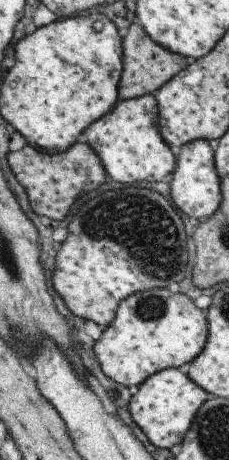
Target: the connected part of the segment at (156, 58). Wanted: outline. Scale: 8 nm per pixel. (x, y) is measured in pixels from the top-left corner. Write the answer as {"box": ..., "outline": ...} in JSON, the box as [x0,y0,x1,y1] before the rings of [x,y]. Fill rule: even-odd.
{"box":[119,22,190,102],"outline":[[[132,22],[128,27],[127,35],[122,39],[123,43],[123,71],[119,82],[119,102],[129,98],[138,98],[153,94],[164,83],[173,79],[182,69],[185,69],[190,59],[179,53],[161,47],[153,41],[141,24]]]}

